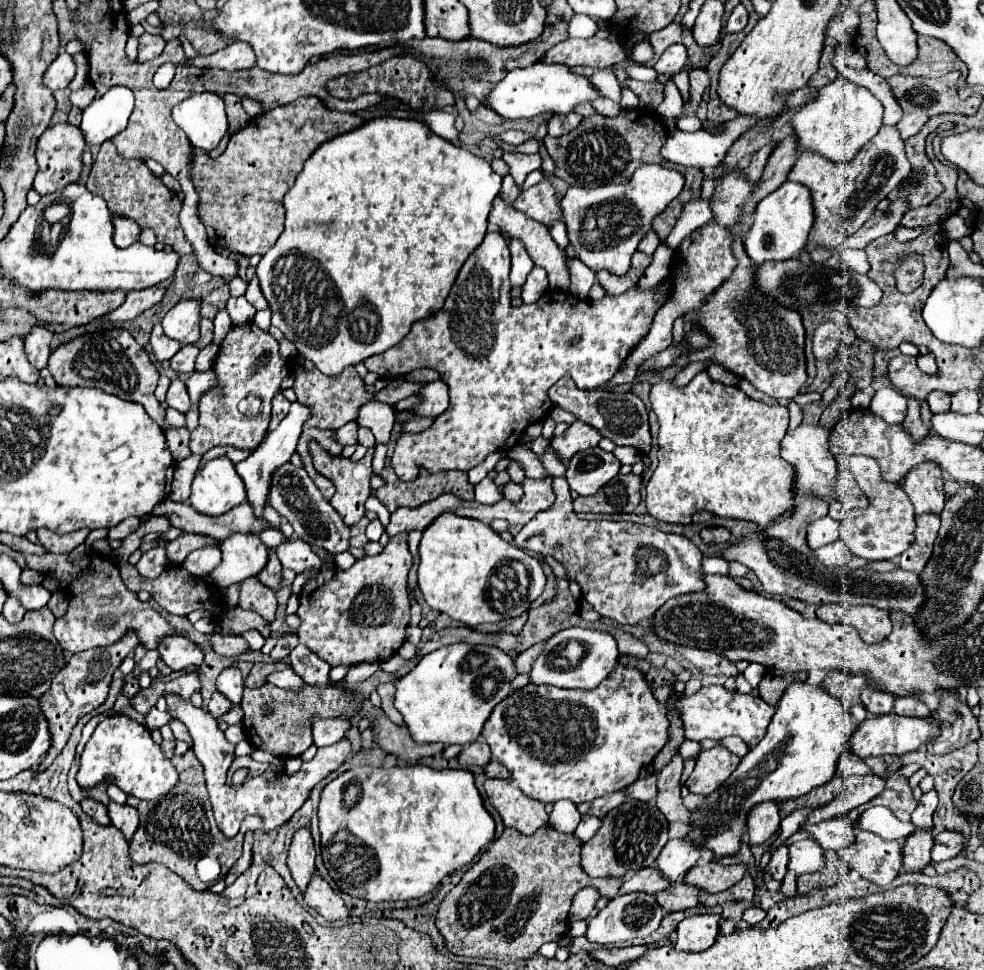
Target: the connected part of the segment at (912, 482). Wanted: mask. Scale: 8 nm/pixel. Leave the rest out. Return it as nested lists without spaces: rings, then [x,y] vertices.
[[[923,462],[923,466],[915,466],[903,484],[905,492],[909,494],[915,514],[941,514],[945,494],[943,494],[943,476],[939,466],[933,462]]]

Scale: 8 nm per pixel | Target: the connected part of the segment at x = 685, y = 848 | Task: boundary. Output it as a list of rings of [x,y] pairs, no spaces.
[[[675,838],[665,844],[665,848],[661,850],[653,868],[657,868],[661,872],[661,876],[673,884],[697,864],[697,860],[701,858],[701,852],[703,852],[703,848],[699,848],[691,840]]]

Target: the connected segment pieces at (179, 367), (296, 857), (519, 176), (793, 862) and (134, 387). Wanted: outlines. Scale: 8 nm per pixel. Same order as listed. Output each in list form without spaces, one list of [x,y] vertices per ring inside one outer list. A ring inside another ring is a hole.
[[[187,344],[179,350],[179,354],[175,354],[175,358],[169,360],[171,368],[175,372],[185,372],[185,374],[191,374],[195,370],[195,358],[199,354],[199,348],[195,344]]]
[[[301,828],[293,836],[293,842],[289,846],[287,866],[293,874],[295,884],[305,894],[311,874],[315,874],[315,848],[313,848],[313,838],[311,838],[309,828]]]
[[[504,152],[502,159],[510,169],[510,175],[519,186],[524,182],[527,174],[541,168],[542,158],[536,154],[510,153]]]
[[[801,840],[787,846],[789,848],[789,870],[797,874],[817,872],[823,868],[823,848],[815,840]]]
[[[103,330],[103,332],[79,336],[77,340],[59,346],[49,356],[47,368],[59,386],[99,388],[99,390],[105,390],[107,394],[113,394],[113,396],[119,396],[123,400],[131,400],[131,402],[141,404],[145,408],[145,412],[159,424],[159,428],[163,428],[165,438],[167,438],[167,446],[173,454],[175,462],[181,462],[183,458],[187,458],[191,454],[189,430],[169,426],[165,422],[165,410],[159,406],[159,402],[153,394],[157,380],[159,380],[157,366],[151,362],[145,348],[139,346],[127,330]]]

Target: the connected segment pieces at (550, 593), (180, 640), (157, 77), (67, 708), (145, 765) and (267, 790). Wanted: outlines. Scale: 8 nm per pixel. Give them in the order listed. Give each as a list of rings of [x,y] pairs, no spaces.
[[[543,564],[543,570],[545,570],[545,576],[547,576],[547,586],[545,586],[543,594],[537,598],[537,604],[539,604],[539,606],[555,598],[555,580],[557,580],[557,578],[555,578],[555,574],[553,574],[553,570],[551,570],[549,564]]]
[[[185,636],[163,638],[157,652],[161,654],[163,662],[175,672],[203,664],[203,650]]]
[[[163,64],[160,66],[153,77],[155,87],[164,89],[169,86],[175,75],[175,66],[172,64]]]
[[[129,632],[127,636],[123,636],[123,640],[111,644],[111,646],[85,650],[83,654],[73,654],[73,658],[61,668],[61,672],[53,680],[51,688],[39,698],[43,716],[47,718],[47,724],[51,726],[51,750],[47,750],[47,758],[43,758],[37,772],[47,770],[51,766],[51,762],[59,756],[59,752],[67,744],[79,718],[93,712],[107,700],[107,692],[109,692],[109,684],[111,684],[111,676],[113,676],[115,668],[137,646],[139,646],[139,640],[137,640],[135,632]]]
[[[115,714],[103,718],[97,724],[93,736],[81,752],[75,780],[81,788],[93,788],[97,784],[109,782],[119,786],[127,796],[135,796],[139,800],[155,800],[163,794],[169,794],[177,786],[179,776],[175,766],[151,740],[151,734],[145,726],[137,724],[125,714]]]
[[[167,694],[165,698],[167,698],[167,704],[169,704],[169,712],[187,726],[187,730],[189,730],[193,742],[195,742],[193,752],[205,768],[205,782],[207,782],[207,792],[209,792],[209,798],[211,798],[213,814],[215,814],[219,830],[227,838],[233,838],[239,832],[241,822],[249,814],[255,814],[263,820],[261,832],[265,832],[265,834],[269,834],[269,832],[277,830],[279,826],[283,826],[285,822],[289,822],[293,818],[293,814],[309,798],[309,792],[313,790],[313,786],[317,782],[321,782],[327,774],[335,772],[345,762],[347,754],[351,752],[349,740],[343,738],[337,744],[319,748],[315,758],[309,760],[309,762],[303,762],[299,772],[295,772],[295,774],[281,774],[279,780],[273,780],[273,782],[265,780],[261,776],[255,776],[255,778],[247,778],[239,788],[233,788],[233,786],[227,784],[227,770],[229,770],[229,766],[235,758],[235,744],[231,744],[225,738],[225,734],[217,726],[217,720],[209,712],[195,708],[189,700],[181,700],[179,696],[173,696],[173,694]]]

